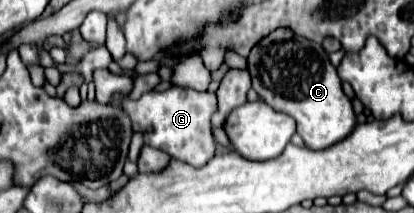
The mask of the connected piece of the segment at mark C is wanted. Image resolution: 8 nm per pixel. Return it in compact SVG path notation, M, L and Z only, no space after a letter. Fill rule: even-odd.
M279 28L279 32L271 32L271 36L267 36L267 40L261 40L259 46L255 46L251 50L247 62L249 62L249 74L253 78L253 90L271 108L275 108L277 112L289 114L297 122L297 134L305 140L307 148L325 150L325 148L345 140L355 130L357 120L355 120L351 100L341 90L337 70L331 66L327 52L319 44L303 40L299 36L293 36L293 32Z

